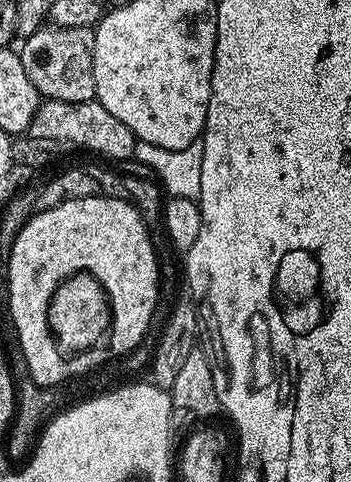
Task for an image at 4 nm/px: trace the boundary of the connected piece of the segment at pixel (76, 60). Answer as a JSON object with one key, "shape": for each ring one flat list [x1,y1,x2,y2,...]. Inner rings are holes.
{"shape":[[43,24,32,36,21,43,20,53,24,72,28,72,28,80,36,87,39,95,46,100,64,100,65,102,93,102,96,92,96,76,94,75,94,31,91,28,60,28]]}

